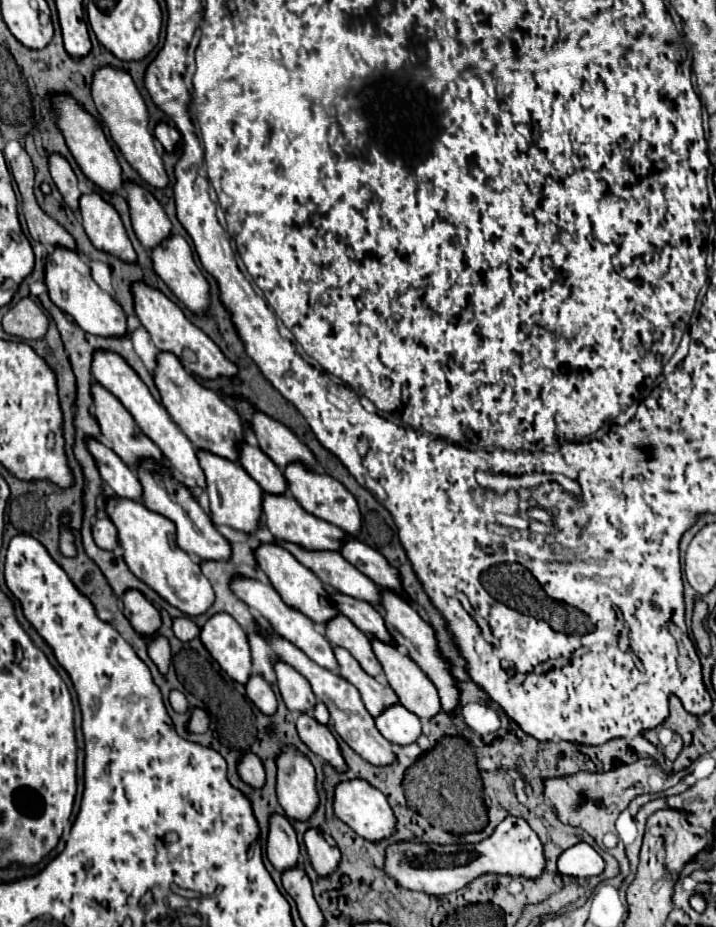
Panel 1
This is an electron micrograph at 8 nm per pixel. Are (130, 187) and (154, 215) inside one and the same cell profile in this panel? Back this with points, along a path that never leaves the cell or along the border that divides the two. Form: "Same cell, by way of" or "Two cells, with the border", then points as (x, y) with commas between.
Same cell, by way of (151, 213)

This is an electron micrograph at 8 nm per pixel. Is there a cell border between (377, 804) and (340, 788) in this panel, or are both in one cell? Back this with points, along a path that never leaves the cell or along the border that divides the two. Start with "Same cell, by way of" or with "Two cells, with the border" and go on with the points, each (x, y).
Same cell, by way of (369, 808)

